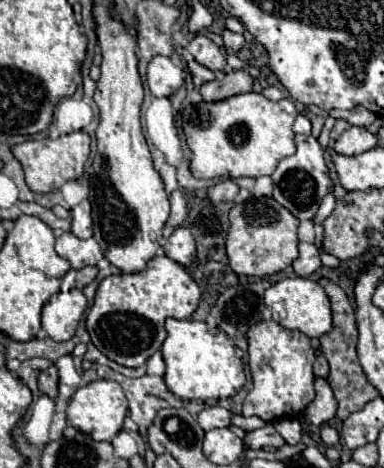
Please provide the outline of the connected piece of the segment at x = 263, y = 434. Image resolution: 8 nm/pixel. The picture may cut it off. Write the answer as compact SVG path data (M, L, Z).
M266 424L258 430L250 430L246 432L244 436L244 444L252 450L258 450L258 448L264 448L264 446L274 446L274 448L280 448L284 446L284 438L280 438L280 434L276 432L276 428L272 424Z

